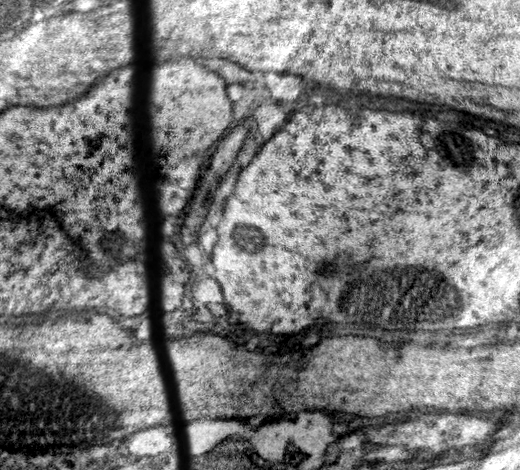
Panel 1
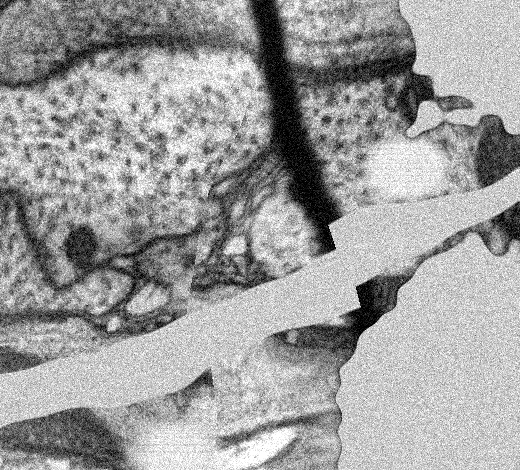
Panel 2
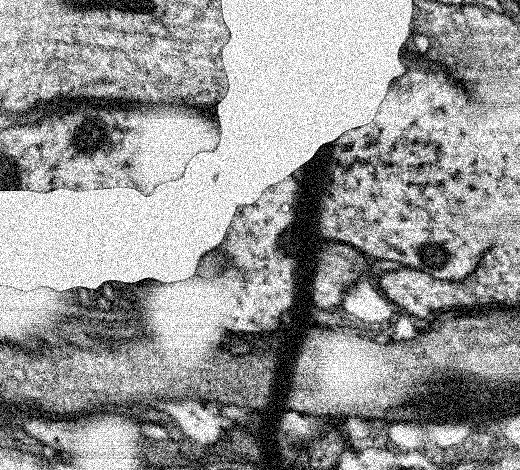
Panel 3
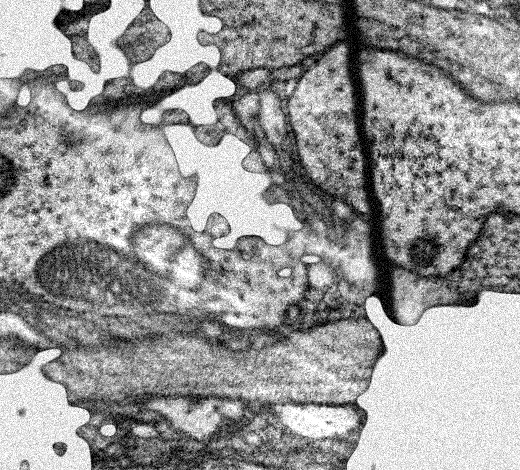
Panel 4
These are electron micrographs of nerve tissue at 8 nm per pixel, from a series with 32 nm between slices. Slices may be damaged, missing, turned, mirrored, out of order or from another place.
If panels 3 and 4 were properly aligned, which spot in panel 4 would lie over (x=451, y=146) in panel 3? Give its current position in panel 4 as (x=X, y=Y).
(x=448, y=139)

